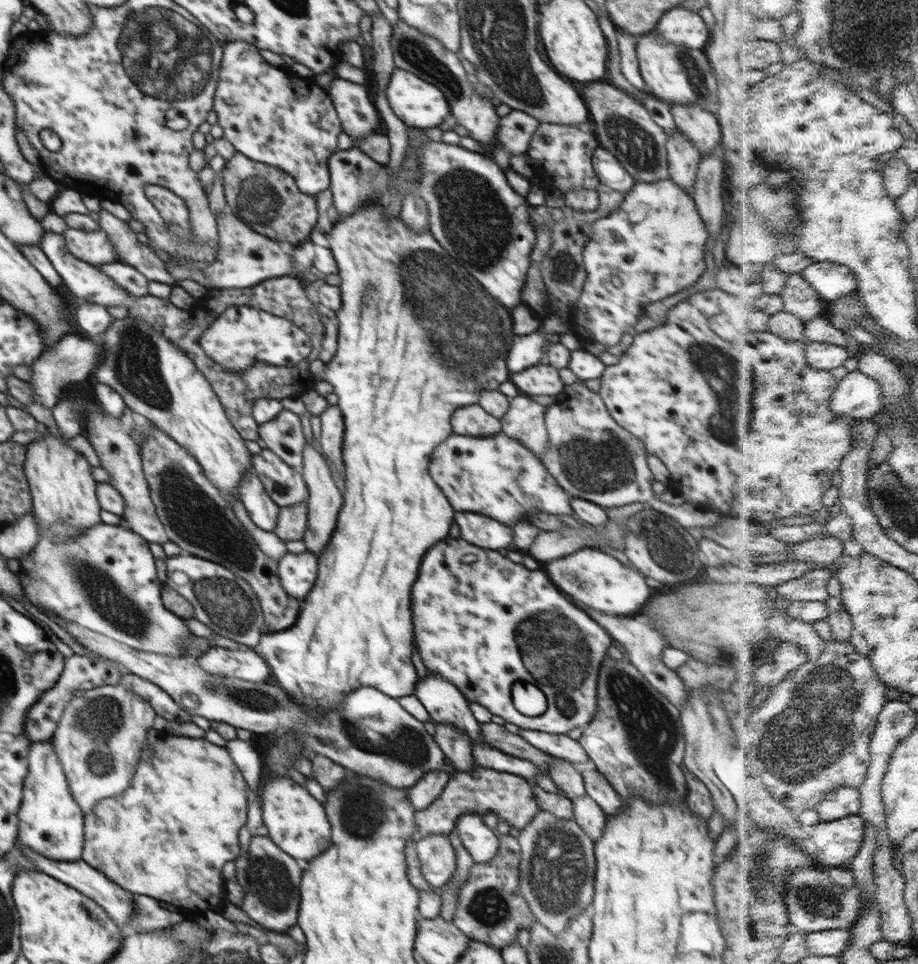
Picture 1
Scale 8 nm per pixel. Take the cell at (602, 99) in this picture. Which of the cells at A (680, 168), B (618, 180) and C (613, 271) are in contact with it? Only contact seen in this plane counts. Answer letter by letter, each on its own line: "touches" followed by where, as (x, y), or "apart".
A: touches (667, 157)
B: touches (619, 162)
C: touches (652, 181)

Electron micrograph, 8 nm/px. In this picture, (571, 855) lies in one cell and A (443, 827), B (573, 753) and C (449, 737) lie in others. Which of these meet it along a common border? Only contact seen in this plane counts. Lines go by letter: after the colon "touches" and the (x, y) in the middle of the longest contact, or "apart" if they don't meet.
A: touches (532, 820)
B: apart
C: apart

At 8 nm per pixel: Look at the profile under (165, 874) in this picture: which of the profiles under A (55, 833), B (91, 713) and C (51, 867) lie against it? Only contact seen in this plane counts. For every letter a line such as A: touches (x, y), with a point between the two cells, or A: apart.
A: touches (83, 836)
B: touches (116, 794)
C: touches (107, 876)

